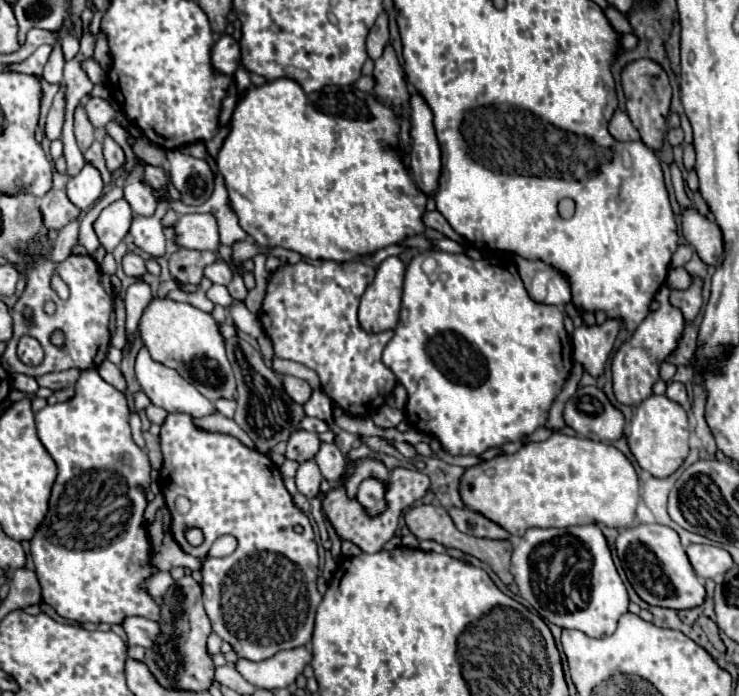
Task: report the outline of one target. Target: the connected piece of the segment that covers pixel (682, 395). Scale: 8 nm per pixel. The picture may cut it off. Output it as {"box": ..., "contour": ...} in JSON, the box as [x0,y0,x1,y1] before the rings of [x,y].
{"box":[665,381,689,405],"contour":[[[669,381],[669,383],[667,383],[665,395],[667,395],[671,401],[679,403],[679,405],[687,405],[687,401],[689,401],[689,397],[687,397],[687,387],[685,387],[683,383],[677,383],[677,381]]]}

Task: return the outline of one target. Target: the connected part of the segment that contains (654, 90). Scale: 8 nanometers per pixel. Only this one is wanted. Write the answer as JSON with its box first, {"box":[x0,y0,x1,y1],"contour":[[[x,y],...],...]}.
{"box":[621,59,671,151],"contour":[[[639,59],[639,61],[629,63],[623,69],[621,83],[623,83],[625,97],[627,97],[627,113],[633,121],[633,125],[637,127],[637,131],[641,133],[641,141],[649,149],[661,151],[665,129],[667,129],[669,105],[671,105],[671,83],[669,83],[667,73],[653,59]]]}

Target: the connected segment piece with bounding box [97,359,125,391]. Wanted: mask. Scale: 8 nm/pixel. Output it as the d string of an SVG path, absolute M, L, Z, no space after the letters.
M105 359L97 371L99 371L99 375L101 375L107 383L111 383L113 387L117 387L119 391L125 391L125 379L123 379L119 367L113 365L109 359Z

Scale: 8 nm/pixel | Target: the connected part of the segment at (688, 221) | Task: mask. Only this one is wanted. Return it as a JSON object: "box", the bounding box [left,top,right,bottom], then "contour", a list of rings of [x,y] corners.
{"box":[683,209,723,267],"contour":[[[695,209],[683,211],[683,235],[695,247],[703,263],[719,267],[723,259],[723,233]]]}

